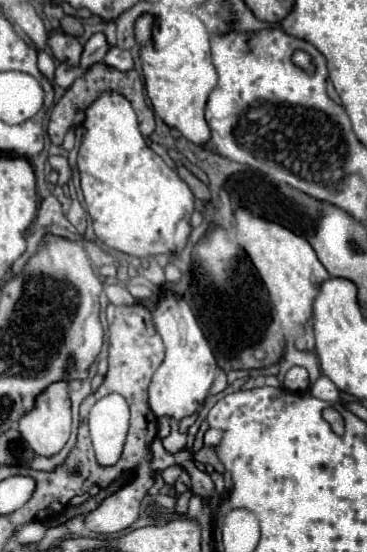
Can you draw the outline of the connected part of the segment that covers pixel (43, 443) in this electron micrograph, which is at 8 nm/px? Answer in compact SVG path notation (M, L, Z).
M61 379L51 383L35 399L35 407L19 419L19 433L31 445L37 455L55 455L67 443L71 431L71 399L69 399L69 381Z

